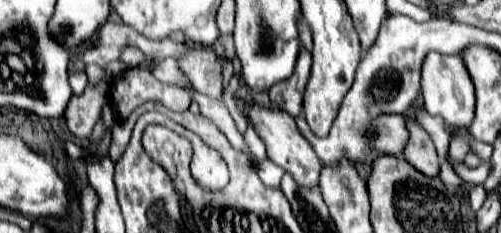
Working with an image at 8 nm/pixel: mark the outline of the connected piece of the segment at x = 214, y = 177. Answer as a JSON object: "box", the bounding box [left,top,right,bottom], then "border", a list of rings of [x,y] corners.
{"box":[185,129,229,189],"border":[[[185,129],[185,135],[191,139],[191,145],[195,151],[193,161],[191,161],[191,173],[199,175],[199,169],[201,169],[201,185],[203,187],[211,187],[211,189],[225,187],[229,183],[229,171],[227,171],[223,157],[209,145],[205,145],[189,129]]]}

